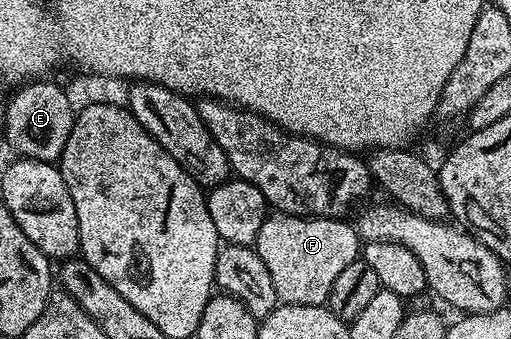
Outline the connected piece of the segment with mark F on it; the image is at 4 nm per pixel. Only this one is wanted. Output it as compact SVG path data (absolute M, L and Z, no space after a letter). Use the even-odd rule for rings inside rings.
M273 211L262 222L262 230L256 235L255 249L262 266L270 273L270 282L274 282L276 299L280 304L297 304L298 306L324 306L334 286L338 274L346 270L361 255L362 241L347 219L335 216L291 216L285 212Z

